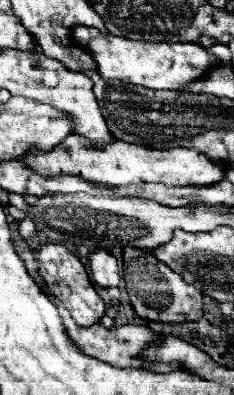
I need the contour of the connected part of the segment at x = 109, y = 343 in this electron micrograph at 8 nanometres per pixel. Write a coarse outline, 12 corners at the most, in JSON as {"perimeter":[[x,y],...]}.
{"perimeter":[[61,313],[79,351],[115,367],[157,335],[143,325],[79,327]]}

